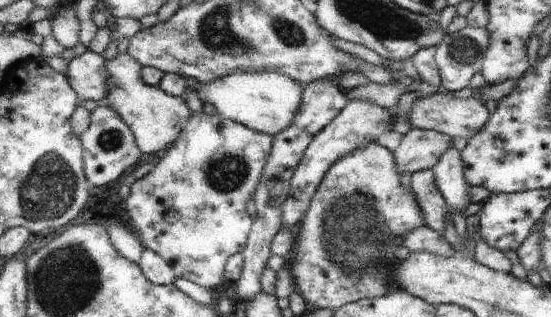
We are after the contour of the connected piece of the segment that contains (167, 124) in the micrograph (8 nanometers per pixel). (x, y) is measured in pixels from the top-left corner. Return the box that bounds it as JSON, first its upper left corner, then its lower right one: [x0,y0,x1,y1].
[98,52,192,155]

